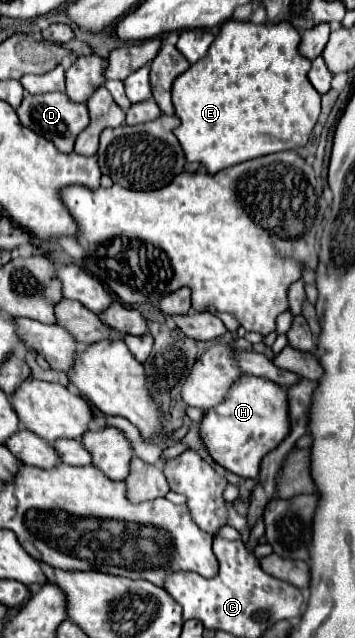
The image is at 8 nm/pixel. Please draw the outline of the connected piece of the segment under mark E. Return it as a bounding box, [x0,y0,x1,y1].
[173,19,321,173]

